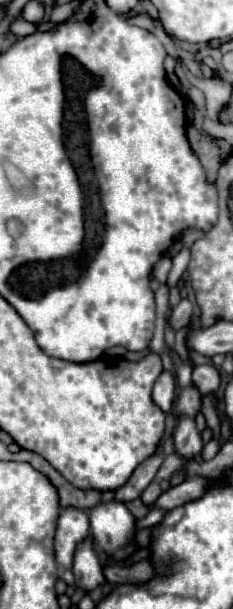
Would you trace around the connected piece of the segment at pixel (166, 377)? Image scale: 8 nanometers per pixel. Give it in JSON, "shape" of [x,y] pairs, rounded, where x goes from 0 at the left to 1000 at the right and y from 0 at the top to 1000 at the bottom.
{"shape":[[[700,609],[682,616],[682,622],[665,626],[657,635],[657,658],[708,675],[734,675],[742,665],[742,652],[751,652],[751,616],[734,609]]]}

